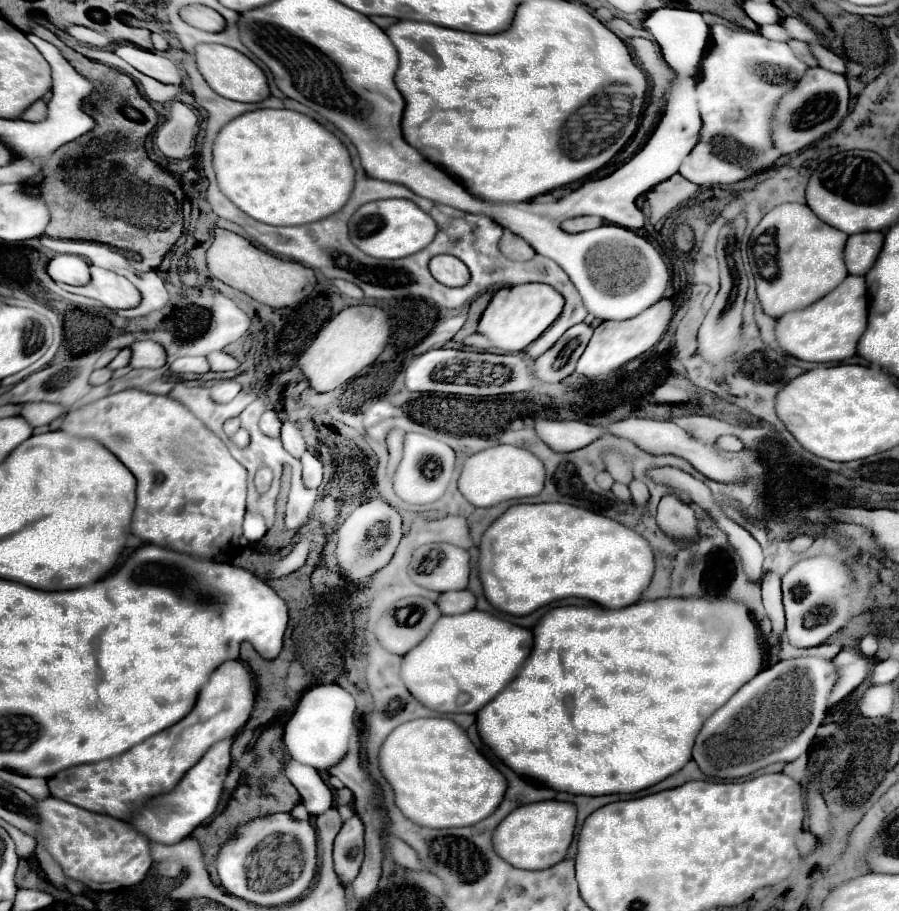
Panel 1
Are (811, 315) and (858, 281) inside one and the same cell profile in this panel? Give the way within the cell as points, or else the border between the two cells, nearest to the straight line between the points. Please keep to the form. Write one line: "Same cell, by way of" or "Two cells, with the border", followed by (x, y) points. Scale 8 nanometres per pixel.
Same cell, by way of (834, 295)

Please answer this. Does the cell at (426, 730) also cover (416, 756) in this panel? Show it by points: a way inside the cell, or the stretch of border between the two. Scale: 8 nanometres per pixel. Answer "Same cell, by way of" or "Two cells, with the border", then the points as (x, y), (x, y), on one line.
Same cell, by way of (420, 743)

